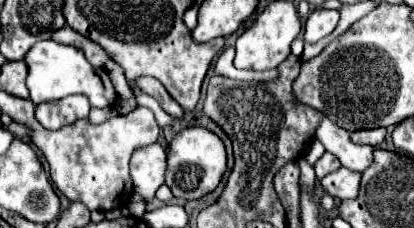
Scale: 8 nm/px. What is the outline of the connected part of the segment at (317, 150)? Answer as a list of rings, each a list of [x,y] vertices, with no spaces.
[[[313,140],[313,142],[311,142],[311,148],[309,148],[309,152],[305,154],[305,158],[307,158],[307,162],[309,162],[309,164],[315,164],[315,162],[317,162],[317,160],[319,160],[323,154],[325,154],[325,148],[323,148],[323,144],[321,144],[319,140]]]

